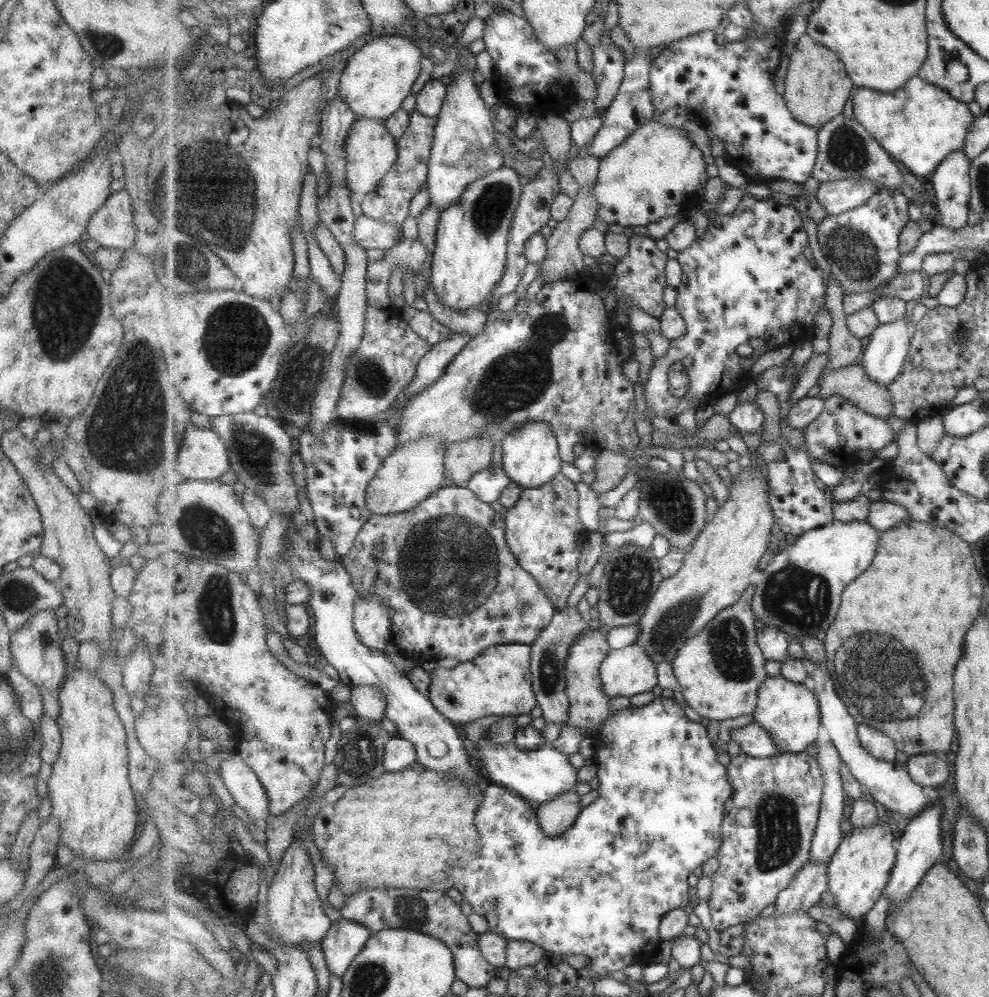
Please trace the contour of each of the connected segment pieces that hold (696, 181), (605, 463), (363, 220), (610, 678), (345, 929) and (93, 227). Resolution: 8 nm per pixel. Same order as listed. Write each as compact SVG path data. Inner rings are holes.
M651 120L645 126L639 127L621 146L614 148L607 157L601 159L598 181L594 185L594 195L599 203L598 216L608 224L647 227L663 217L698 209L701 201L696 192L704 187L705 180L709 180L707 162L703 158L703 152L687 137L686 131Z
M609 449L598 451L595 478L591 486L595 493L601 494L613 490L617 484L623 482L627 476L627 462L629 458L625 453L613 452Z
M362 214L356 217L355 224L354 239L361 248L380 248L386 251L400 240L398 228L389 222L385 223Z
M637 644L619 650L611 650L609 656L602 661L600 673L601 680L604 683L605 694L608 694L610 698L614 696L630 698L636 694L652 692L659 684L656 662L649 658L647 650L643 650Z
M345 917L333 922L327 936L321 941L331 973L342 978L372 935L364 923Z
M124 188L111 193L86 224L91 240L123 251L134 246L135 231L130 194Z

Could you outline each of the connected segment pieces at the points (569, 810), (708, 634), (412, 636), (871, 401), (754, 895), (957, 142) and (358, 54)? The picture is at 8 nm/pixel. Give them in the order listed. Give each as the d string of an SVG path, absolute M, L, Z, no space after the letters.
M573 790L540 805L536 810L540 829L551 838L565 834L576 824L577 817L583 810L583 807L579 806L579 797L576 790Z
M755 584L749 585L743 598L735 605L719 612L717 618L712 620L705 630L689 639L685 647L680 648L679 656L672 662L687 704L701 717L718 721L739 719L739 716L753 715L758 707L760 686L768 677L765 672L767 658L757 640L758 622L752 609L755 589Z
M446 485L435 492L431 498L421 502L414 510L395 515L373 515L365 524L364 529L357 536L353 550L342 557L342 564L352 576L353 585L357 587L360 594L372 594L372 596L380 598L380 601L388 607L392 615L393 636L391 644L396 644L397 647L401 648L404 656L415 658L419 663L438 661L441 658L455 658L460 663L471 662L493 646L514 643L531 645L540 638L544 628L549 626L558 611L558 607L551 602L545 591L541 590L537 580L528 571L525 571L525 568L521 567L516 555L511 551L506 536L508 524L504 516L504 512L497 512L487 502L482 502L468 486Z
M861 363L832 370L823 375L821 382L823 385L817 396L822 399L841 393L861 410L886 421L895 415L895 404L889 387L871 380Z
M807 752L781 753L767 758L744 753L731 758L727 767L733 794L725 805L724 844L716 856L719 869L711 876L713 890L709 902L713 927L719 932L729 926L756 920L769 904L777 902L779 894L789 888L805 868L811 859L825 788L821 761L817 755L811 756Z
M920 77L907 81L904 89L895 92L880 92L867 88L857 87L852 93L853 116L876 138L889 155L900 164L904 170L924 180L933 175L941 162L949 158L957 150L964 149L966 138L973 125L973 116L969 114L966 102L959 102L952 98L947 91Z
M399 36L371 40L356 51L347 62L339 87L343 103L347 103L359 119L375 118L379 121L388 119L399 112L403 100L411 96L411 88L415 86L421 74L421 58L424 58L423 52L417 47L415 40Z

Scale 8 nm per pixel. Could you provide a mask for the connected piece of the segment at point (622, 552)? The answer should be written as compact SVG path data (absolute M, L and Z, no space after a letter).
M633 544L616 548L608 557L604 580L599 588L599 620L607 630L627 624L638 624L647 610L649 601L656 593L655 590L659 590L664 581L659 572L659 559L653 556L653 549Z

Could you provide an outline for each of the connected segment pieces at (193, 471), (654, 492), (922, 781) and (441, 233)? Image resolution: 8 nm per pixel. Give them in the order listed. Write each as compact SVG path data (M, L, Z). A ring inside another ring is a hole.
M197 422L188 425L184 444L176 466L179 480L217 480L231 470L228 447L212 428L199 428Z
M642 465L638 472L637 482L641 488L638 515L641 521L649 522L657 534L665 537L671 546L687 549L692 546L701 532L708 526L707 496L699 485L699 480L691 481L680 471L657 472Z
M923 753L910 756L906 765L912 780L925 788L927 786L945 784L949 774L951 774L943 755L936 753Z
M503 167L473 182L455 204L442 211L438 222L437 246L432 257L432 283L437 289L441 302L457 312L473 308L486 308L492 290L504 277L508 262L508 240L512 222L516 217L517 207L524 192L524 185L519 183L517 171Z

